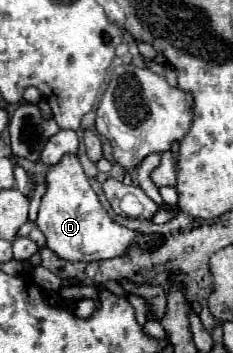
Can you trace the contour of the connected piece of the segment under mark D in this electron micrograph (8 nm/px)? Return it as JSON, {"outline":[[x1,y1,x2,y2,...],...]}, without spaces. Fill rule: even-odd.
{"outline":[[64,156,64,160,56,166,50,168,48,176,46,176,46,184,48,184,48,190,46,194,42,196,42,202,40,202,40,210,38,210,38,218,36,218,36,226,42,230,42,234,46,236,46,246,62,260,68,260,68,262,98,262,98,260,110,260,110,258,118,258,118,256,126,256,126,252,130,250,130,246,138,246,138,248,144,248,144,250,154,250,158,246,164,244,166,236,162,234,144,234,140,230,130,230,126,226,120,226,116,224,106,208,100,204,96,192,92,190,80,162,76,156]]}

